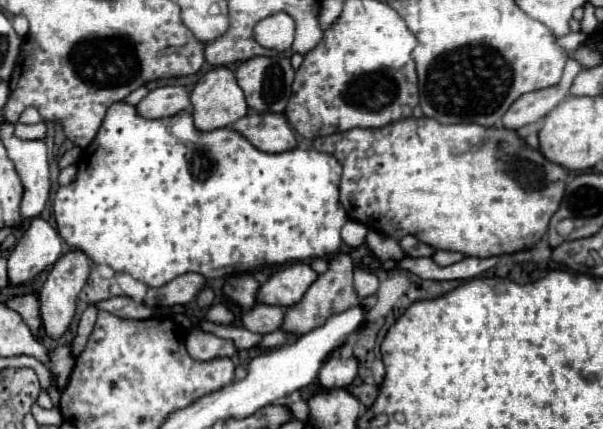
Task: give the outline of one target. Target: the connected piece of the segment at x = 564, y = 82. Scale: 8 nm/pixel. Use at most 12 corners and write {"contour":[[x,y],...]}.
{"contour":[[569,59],[559,85],[521,95],[503,115],[517,131],[567,97],[583,67]]}

